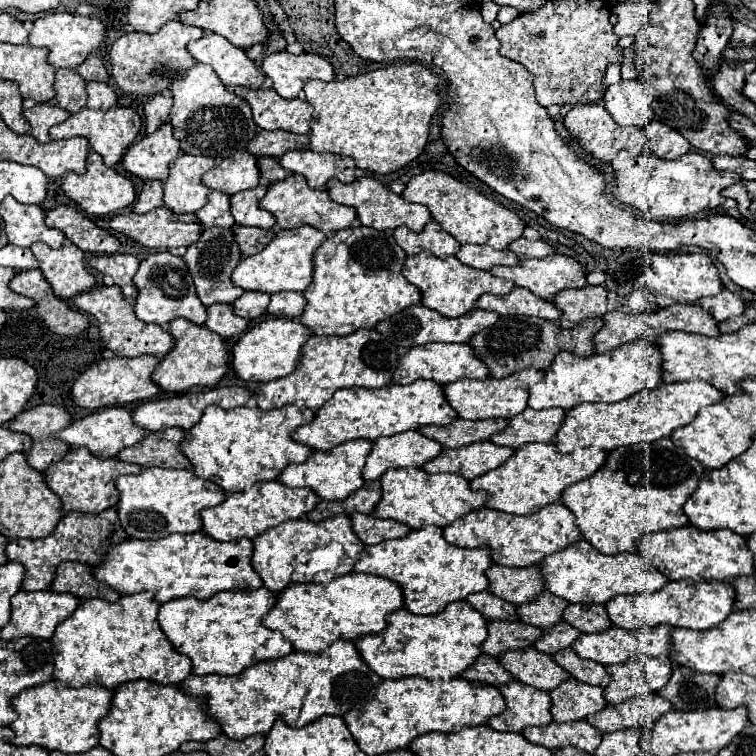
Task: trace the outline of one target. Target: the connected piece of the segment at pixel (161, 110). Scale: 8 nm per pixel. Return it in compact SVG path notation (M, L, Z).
M164 94L152 96L146 106L144 106L144 118L146 118L146 132L152 134L156 132L164 122L170 120L170 110L172 110L172 98Z

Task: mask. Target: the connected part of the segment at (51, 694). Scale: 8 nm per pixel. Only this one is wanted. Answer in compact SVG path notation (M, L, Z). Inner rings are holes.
M50 680L36 688L20 692L12 700L18 718L10 728L14 730L14 738L10 740L16 746L42 746L48 750L60 750L64 754L78 754L88 752L90 748L100 744L98 720L106 718L112 706L114 690L104 686L84 686L72 688L58 680Z

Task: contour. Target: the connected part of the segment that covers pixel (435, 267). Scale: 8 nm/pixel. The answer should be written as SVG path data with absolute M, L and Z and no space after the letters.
M420 252L416 256L408 256L402 274L410 284L420 288L424 306L438 310L448 318L464 316L472 308L476 308L476 302L482 294L508 294L514 288L514 282L496 278L486 270L474 270L462 264L458 258L444 258L444 260L436 258L432 252Z

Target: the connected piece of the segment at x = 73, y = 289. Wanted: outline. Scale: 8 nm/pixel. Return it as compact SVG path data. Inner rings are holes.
M38 242L32 244L30 250L40 262L40 270L46 280L52 284L56 296L72 298L96 286L96 276L88 272L84 262L84 252L74 244L64 244L58 250Z

